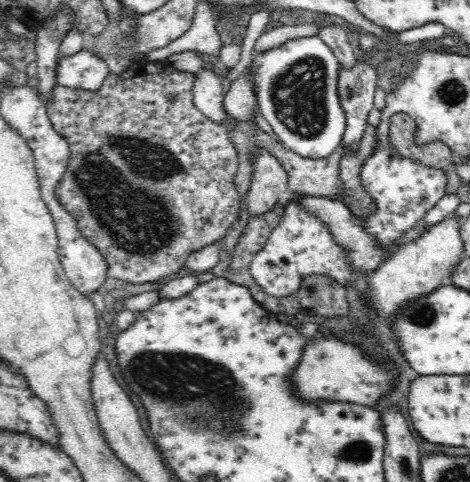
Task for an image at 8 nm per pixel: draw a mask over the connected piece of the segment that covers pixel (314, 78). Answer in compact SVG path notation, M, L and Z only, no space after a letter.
M318 35L295 38L285 42L278 48L267 50L265 53L253 58L253 70L255 70L255 73L253 74L253 82L257 85L255 93L257 94L259 110L261 111L262 116L264 116L264 118L268 121L268 124L272 126L276 136L284 142L283 146L289 148L289 150L294 153L299 154L301 157L309 159L323 159L330 156L330 154L332 154L336 149L339 149L346 128L345 112L342 108L338 94L340 65L338 63L338 59L332 52L332 49L330 49L330 47L328 47L328 45L326 45L326 43L324 43Z

